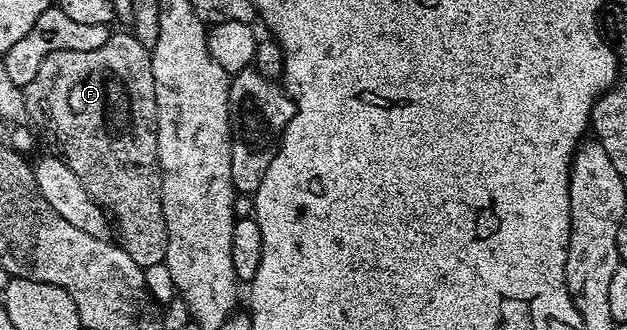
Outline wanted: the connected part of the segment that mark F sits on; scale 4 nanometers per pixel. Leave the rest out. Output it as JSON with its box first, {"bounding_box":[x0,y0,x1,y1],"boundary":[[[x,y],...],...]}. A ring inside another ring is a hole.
{"bounding_box":[24,33,168,269],"boundary":[[[133,33],[126,35],[111,34],[100,49],[88,49],[87,51],[57,51],[48,57],[36,69],[36,77],[32,77],[30,84],[24,88],[26,97],[26,111],[30,114],[31,124],[39,123],[40,126],[50,126],[54,130],[54,139],[58,142],[61,158],[80,177],[80,185],[89,195],[95,199],[102,208],[112,216],[113,226],[118,227],[117,242],[126,250],[128,257],[136,261],[143,269],[148,265],[160,265],[166,262],[166,250],[168,249],[168,229],[164,221],[164,209],[162,208],[162,170],[158,167],[158,110],[156,109],[156,85],[152,77],[152,61],[150,60],[151,48],[140,45]]]}

